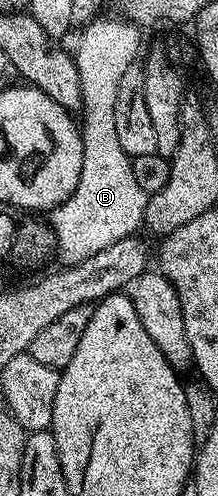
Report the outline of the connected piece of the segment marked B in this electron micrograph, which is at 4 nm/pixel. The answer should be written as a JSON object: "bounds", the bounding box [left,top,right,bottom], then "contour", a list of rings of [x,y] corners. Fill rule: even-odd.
{"bounds":[48,17,148,265],"contour":[[[98,17],[82,34],[78,37],[78,50],[73,50],[72,56],[76,63],[76,71],[80,75],[80,87],[82,88],[82,107],[80,117],[86,122],[81,122],[80,132],[82,134],[82,166],[80,167],[80,183],[76,183],[76,191],[72,191],[72,195],[68,195],[68,199],[64,199],[64,203],[60,203],[55,209],[49,210],[48,220],[58,244],[56,246],[57,256],[63,257],[66,265],[79,265],[84,259],[92,259],[92,255],[100,255],[100,251],[104,251],[104,247],[112,247],[112,243],[120,243],[120,239],[135,236],[143,228],[146,219],[146,203],[148,195],[144,191],[140,191],[136,178],[132,176],[132,159],[124,151],[124,147],[120,147],[120,139],[116,135],[116,87],[120,87],[120,79],[124,76],[124,71],[128,71],[130,65],[135,64],[139,60],[138,48],[142,45],[143,30],[139,28],[133,20],[126,17]]]}

